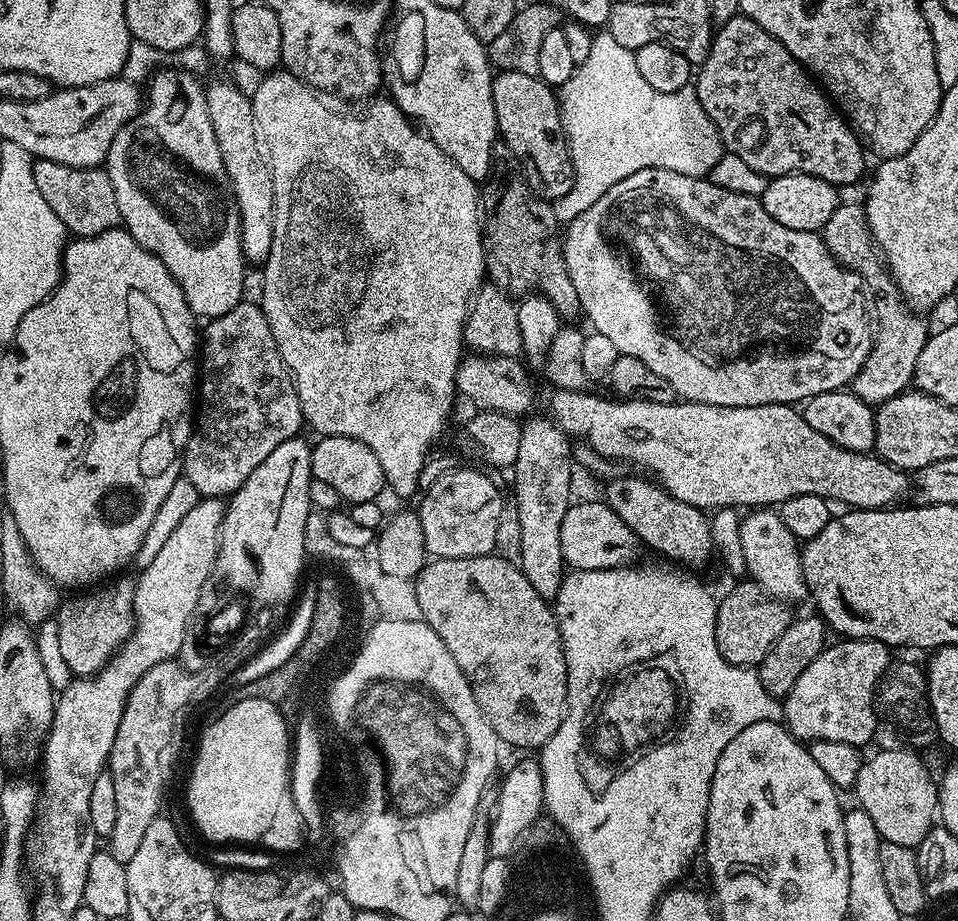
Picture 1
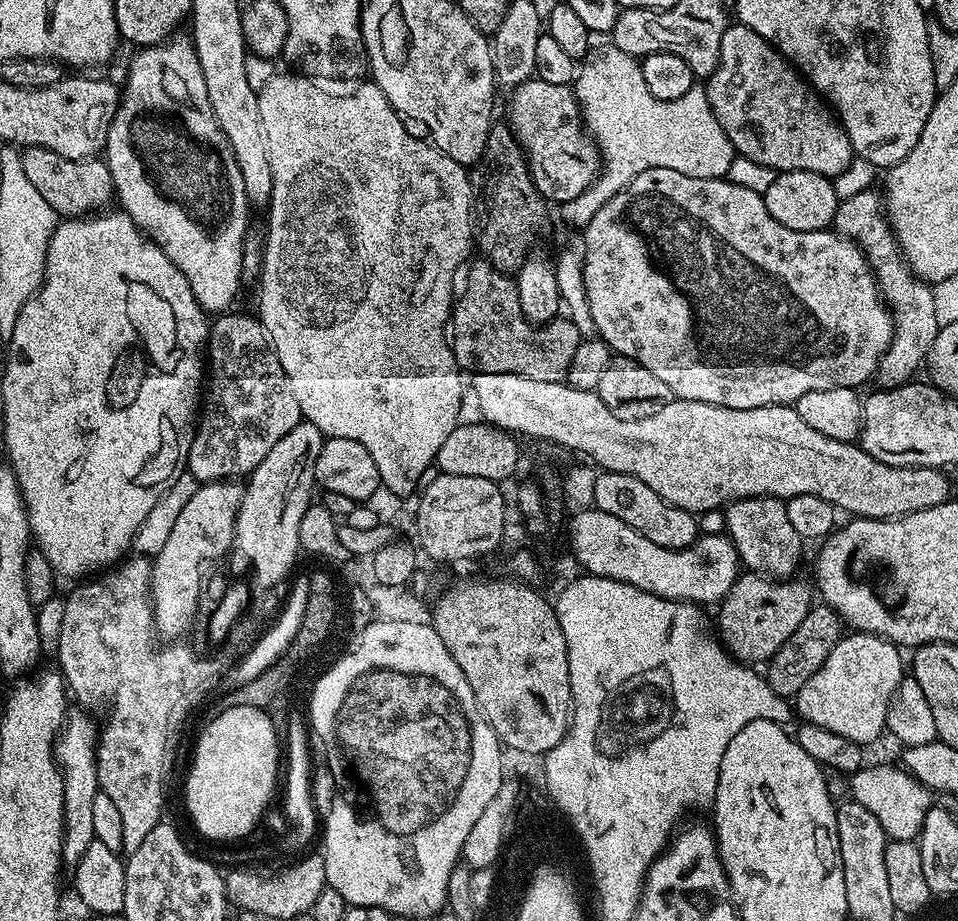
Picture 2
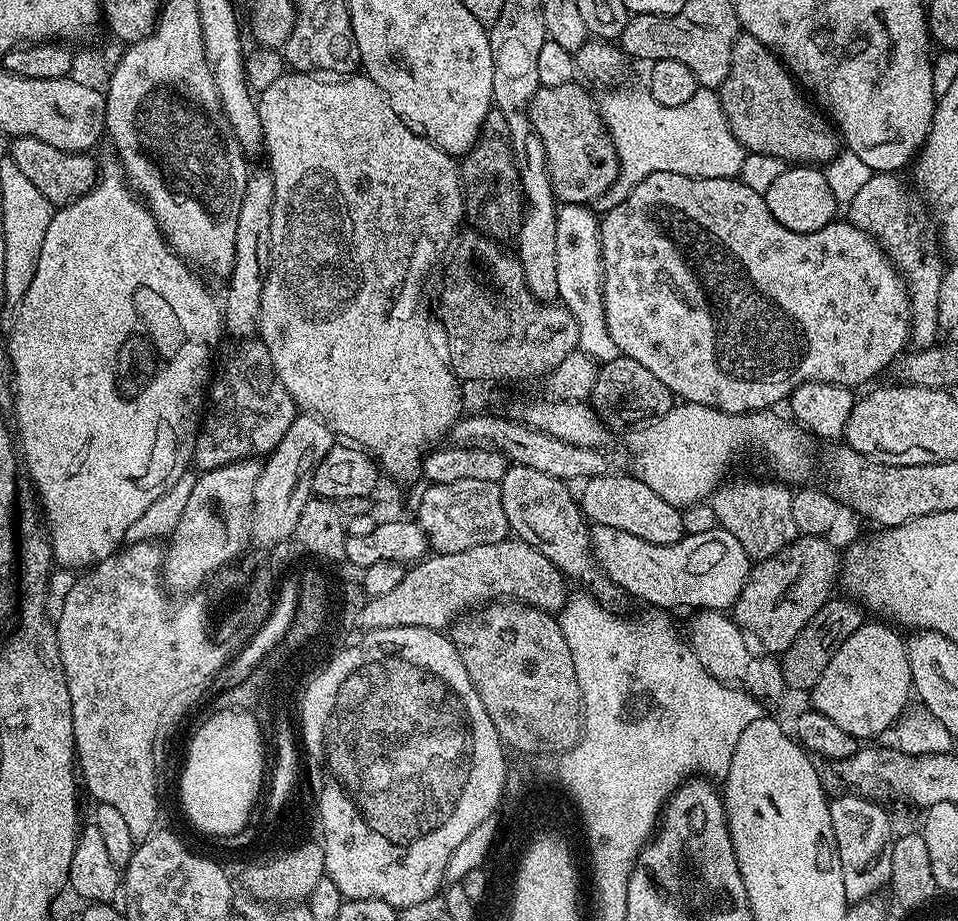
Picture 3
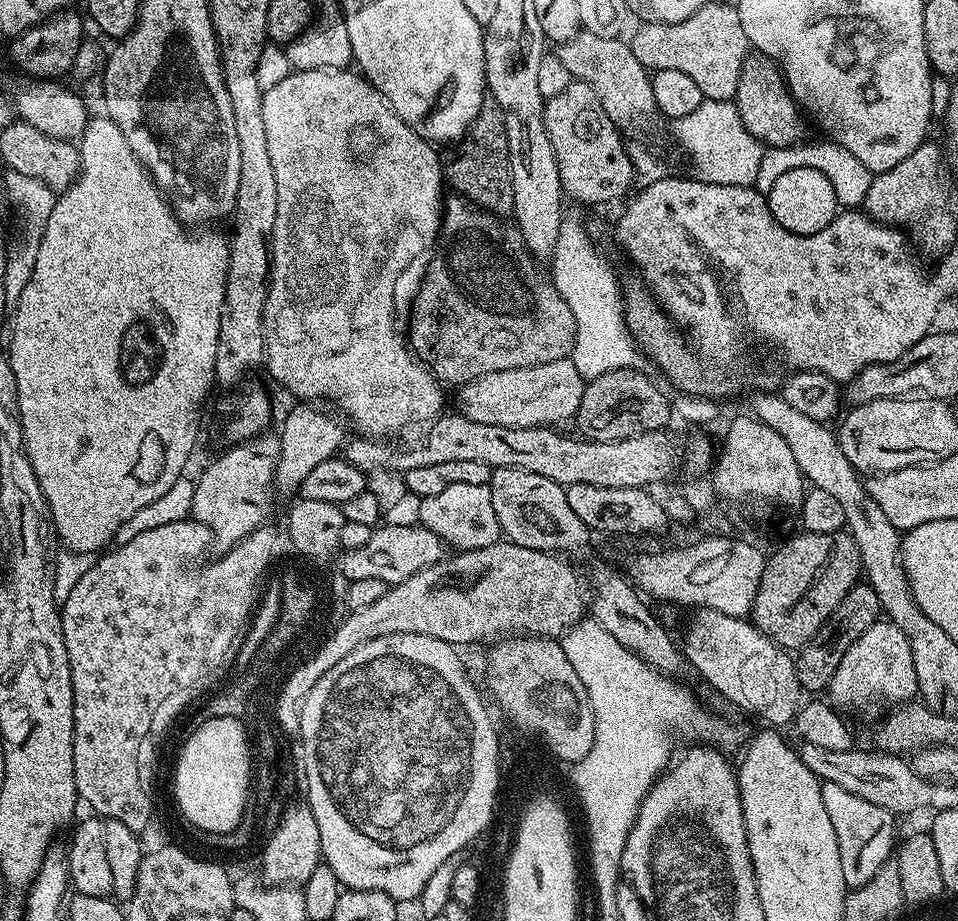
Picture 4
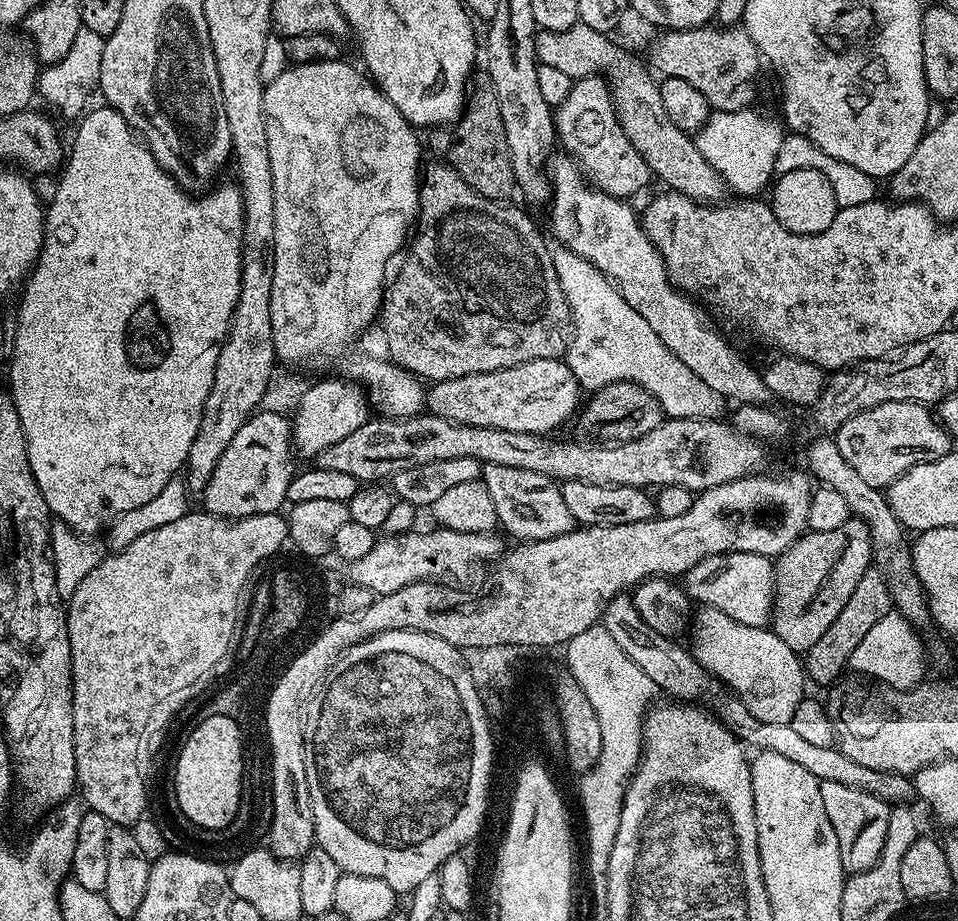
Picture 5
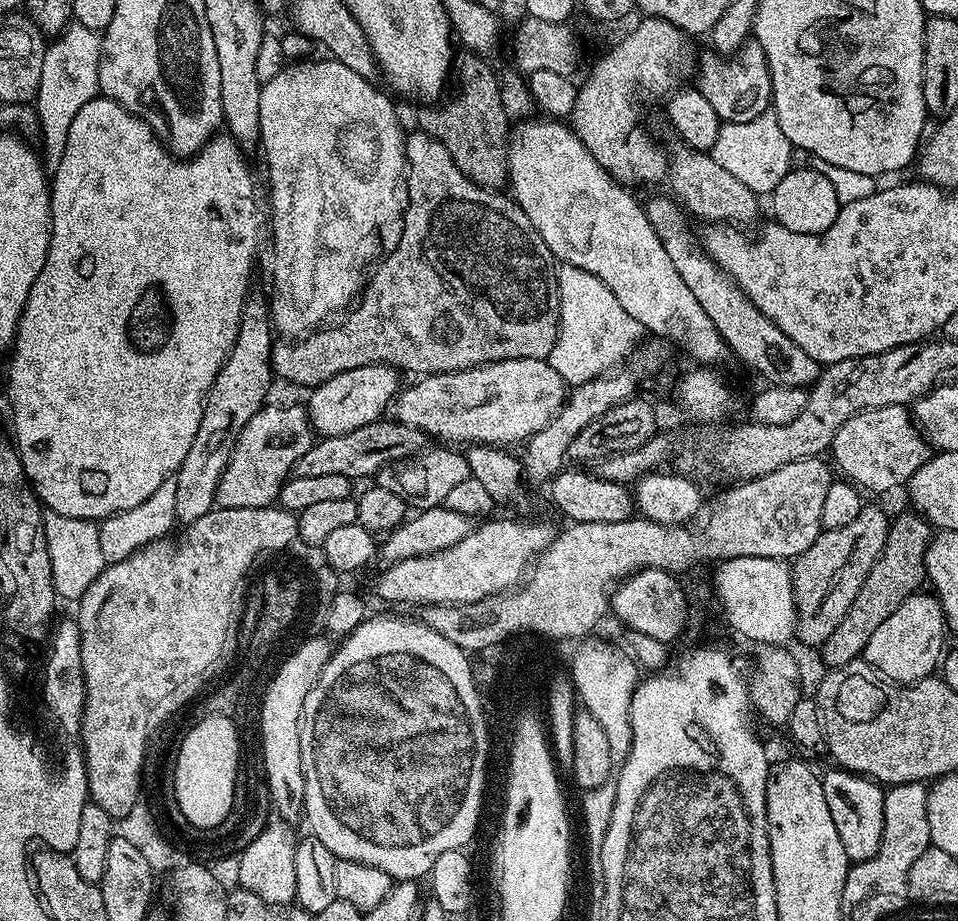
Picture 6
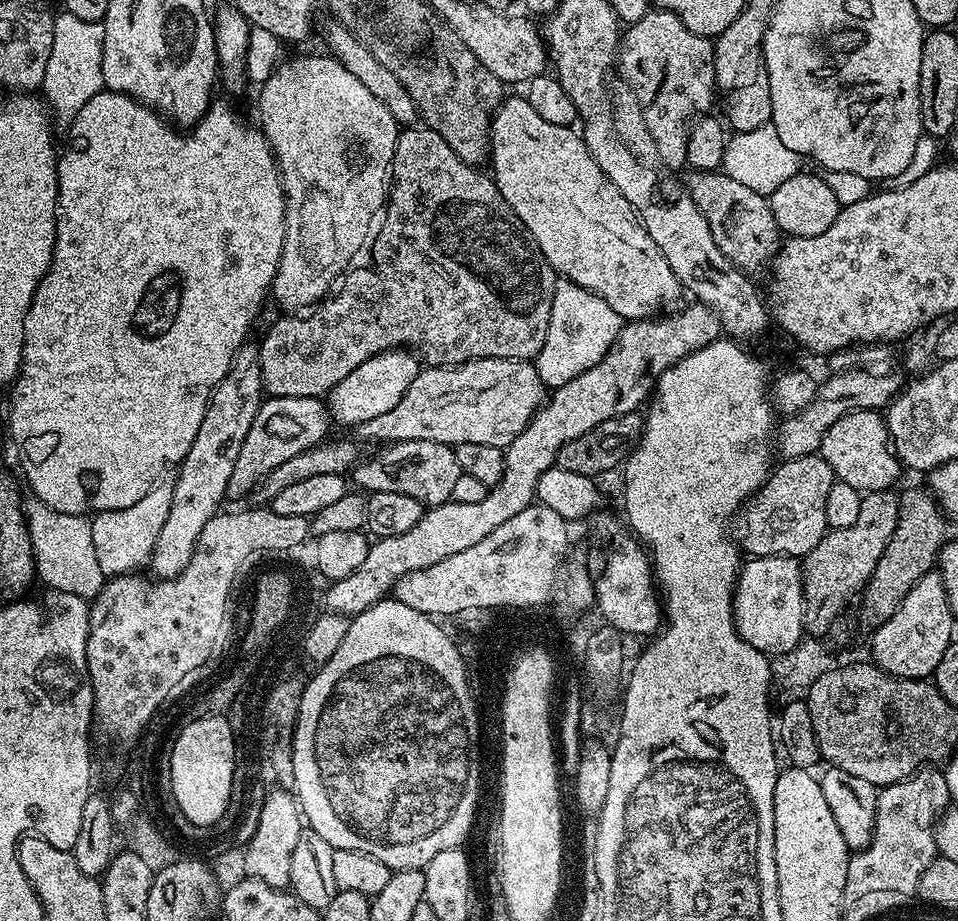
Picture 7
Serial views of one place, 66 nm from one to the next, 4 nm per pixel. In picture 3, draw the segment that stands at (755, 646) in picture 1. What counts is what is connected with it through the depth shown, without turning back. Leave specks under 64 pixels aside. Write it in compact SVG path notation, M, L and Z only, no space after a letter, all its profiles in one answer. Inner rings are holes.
M801 536L790 546L786 546L778 554L770 558L753 563L752 572L748 576L746 586L742 588L742 594L738 596L735 604L730 609L730 616L741 631L747 634L753 641L761 644L763 651L768 654L783 654L788 647L802 634L804 627L822 610L822 606L833 595L840 575L842 563L841 553L831 544L831 539L823 536Z

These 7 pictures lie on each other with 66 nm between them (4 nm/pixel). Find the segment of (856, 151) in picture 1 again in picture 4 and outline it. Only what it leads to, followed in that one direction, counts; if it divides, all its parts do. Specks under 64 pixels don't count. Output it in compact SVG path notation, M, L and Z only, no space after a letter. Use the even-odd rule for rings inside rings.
M753 51L746 57L742 66L742 78L738 78L734 103L746 130L762 145L769 148L790 148L805 139L802 109L790 94L784 73L769 56Z

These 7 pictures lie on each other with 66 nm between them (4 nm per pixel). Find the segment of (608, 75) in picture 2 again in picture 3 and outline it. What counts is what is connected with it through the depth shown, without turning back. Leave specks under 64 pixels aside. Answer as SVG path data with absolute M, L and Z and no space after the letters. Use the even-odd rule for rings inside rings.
M624 86L605 91L608 93L604 101L601 99L598 104L600 116L618 154L620 173L614 186L610 186L610 190L603 192L594 202L597 213L603 214L618 206L618 202L626 202L630 190L655 172L686 174L703 180L739 177L746 149L740 145L738 138L734 138L719 95L713 89L697 87L694 98L685 105L662 106L662 102L654 102L647 87L620 87Z

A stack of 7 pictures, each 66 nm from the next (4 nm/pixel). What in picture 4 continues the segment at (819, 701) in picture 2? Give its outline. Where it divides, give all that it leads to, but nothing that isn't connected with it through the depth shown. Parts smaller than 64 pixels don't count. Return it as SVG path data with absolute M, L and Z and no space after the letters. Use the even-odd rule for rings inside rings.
M881 618L866 630L866 634L862 634L862 638L852 643L846 654L842 654L842 662L838 662L838 670L834 670L830 678L826 696L833 708L845 713L872 712L879 704L907 704L917 692L918 674L914 674L910 642L906 642L906 634L902 634L891 620Z

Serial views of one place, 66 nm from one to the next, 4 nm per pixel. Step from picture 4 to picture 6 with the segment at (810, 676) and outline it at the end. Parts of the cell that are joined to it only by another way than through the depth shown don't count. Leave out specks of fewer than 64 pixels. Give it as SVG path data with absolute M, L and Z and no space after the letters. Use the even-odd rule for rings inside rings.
M907 511L901 516L891 517L883 553L874 566L870 566L870 574L866 574L866 582L862 582L862 590L858 590L850 610L846 610L842 622L838 622L838 630L834 630L834 634L830 634L819 649L825 669L841 668L857 659L863 653L866 642L870 642L870 634L874 634L874 630L878 630L878 626L882 626L882 622L886 622L886 618L902 606L905 598L925 583L924 559L934 529L919 512Z

